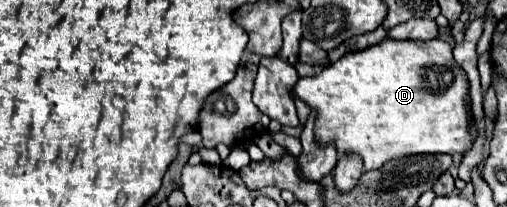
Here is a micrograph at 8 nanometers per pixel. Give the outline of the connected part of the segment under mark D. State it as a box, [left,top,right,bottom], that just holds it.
[292,38,478,170]

